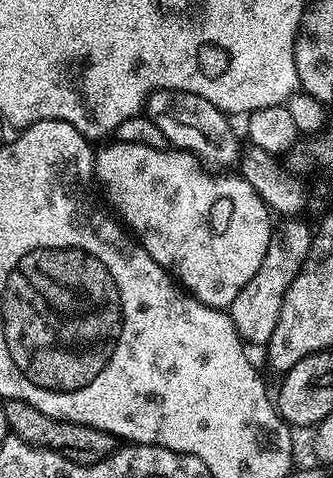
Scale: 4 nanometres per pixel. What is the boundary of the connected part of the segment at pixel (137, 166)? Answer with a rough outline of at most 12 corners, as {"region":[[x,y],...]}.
{"region":[[114,140],[110,209],[198,302],[230,308],[272,211],[188,150]]}

